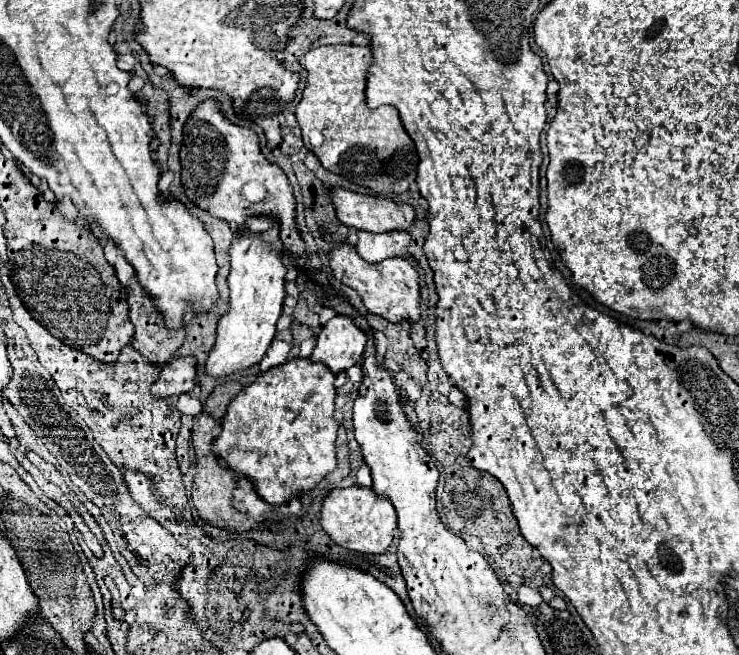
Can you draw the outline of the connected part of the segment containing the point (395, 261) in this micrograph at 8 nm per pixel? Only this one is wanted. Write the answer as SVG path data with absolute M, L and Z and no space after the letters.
M343 243L331 251L331 269L335 279L339 279L343 285L353 287L361 295L365 307L371 313L387 319L389 323L403 323L403 321L417 323L421 319L419 273L407 259L391 257L391 259L385 259L383 263L371 265L357 255L353 245Z

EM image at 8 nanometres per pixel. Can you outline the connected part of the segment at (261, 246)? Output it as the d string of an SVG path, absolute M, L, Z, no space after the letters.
M249 217L247 219L247 231L237 231L231 247L231 273L229 273L229 311L219 319L217 323L217 339L209 353L209 359L205 363L205 371L211 377L225 377L231 373L241 373L253 365L257 365L267 347L271 345L275 337L275 323L283 309L285 299L285 265L283 265L283 245L279 239L279 225L271 217Z

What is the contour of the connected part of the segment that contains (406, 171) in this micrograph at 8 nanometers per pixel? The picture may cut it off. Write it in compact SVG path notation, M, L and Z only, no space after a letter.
M327 45L315 47L299 57L299 63L307 71L307 85L303 89L303 99L295 109L297 123L303 133L305 147L317 155L325 169L345 177L347 181L367 187L377 193L405 193L415 183L417 177L417 151L403 129L399 113L395 107L381 105L377 109L365 107L365 77L371 67L371 49L355 45Z

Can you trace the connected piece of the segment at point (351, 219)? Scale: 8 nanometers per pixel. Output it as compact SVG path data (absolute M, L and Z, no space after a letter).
M333 187L329 191L331 201L337 209L337 219L353 229L363 229L363 231L373 231L373 233L383 233L383 231L393 231L393 229L409 229L415 219L415 211L407 203L397 203L387 197L375 197L375 195L361 195L355 191L349 191L345 187Z

